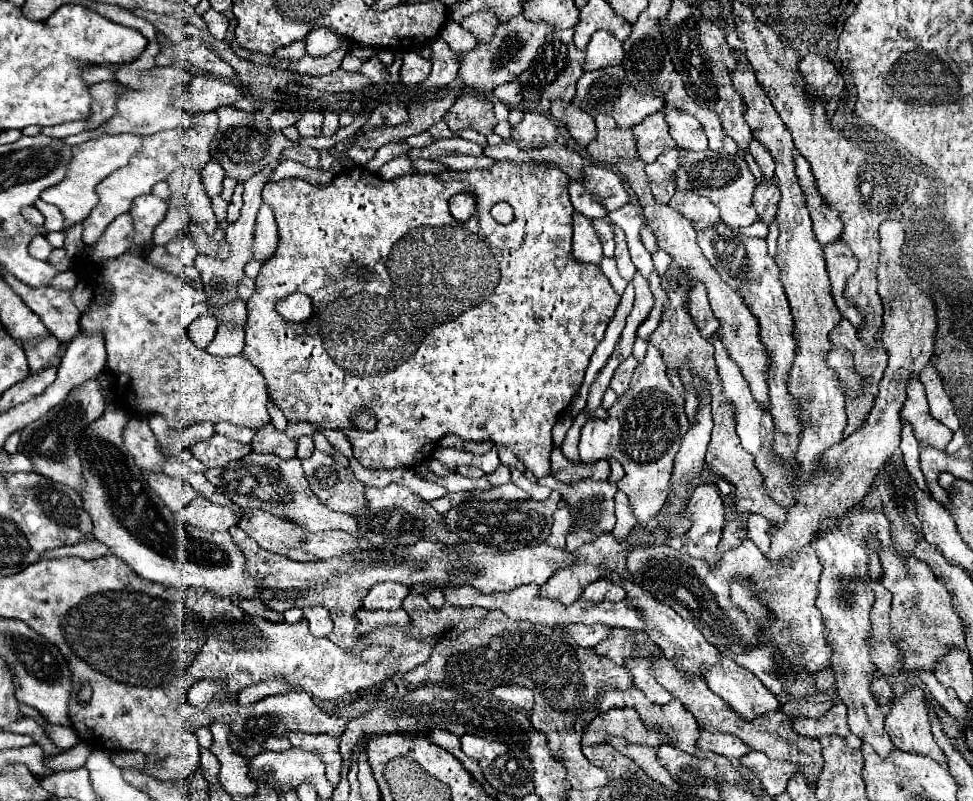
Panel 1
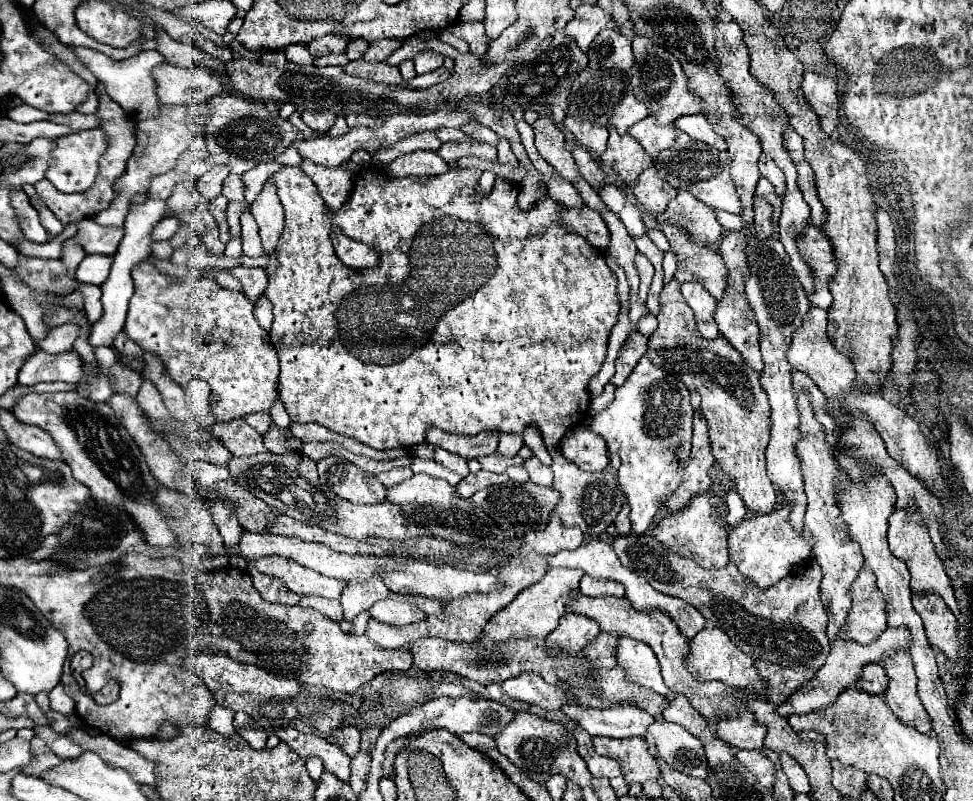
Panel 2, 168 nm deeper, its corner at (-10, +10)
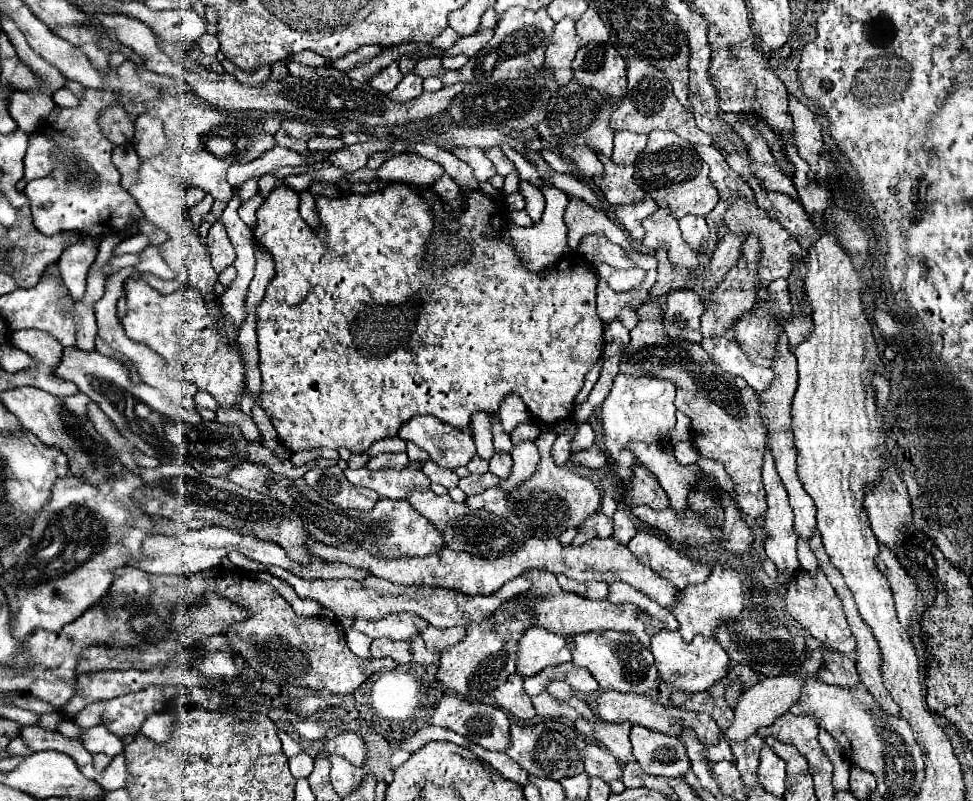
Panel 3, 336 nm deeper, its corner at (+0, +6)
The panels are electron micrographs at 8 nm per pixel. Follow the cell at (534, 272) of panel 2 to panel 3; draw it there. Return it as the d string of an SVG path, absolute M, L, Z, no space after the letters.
M387 184L383 190L371 194L343 194L339 198L315 196L317 210L323 222L319 234L315 234L307 222L299 214L299 194L287 186L277 186L265 198L263 206L257 210L257 228L253 236L259 246L271 252L275 258L275 278L267 286L265 298L257 308L257 336L259 336L259 368L263 374L261 398L259 404L267 410L277 430L277 436L285 448L291 452L313 450L313 448L349 448L355 454L367 452L377 440L395 438L399 428L417 414L431 414L441 422L455 426L457 430L467 430L471 426L471 418L477 412L497 414L499 404L507 394L517 394L525 406L529 408L533 420L543 426L553 426L555 422L563 422L571 418L575 412L575 396L583 386L585 374L593 368L593 364L601 358L603 352L603 322L595 312L595 296L597 296L597 272L593 266L579 254L569 252L549 270L539 272L525 266L525 262L517 256L515 248L501 240L501 232L507 220L507 206L483 194L481 190L461 188L461 200L457 208L449 208L445 202L445 210L449 210L451 226L455 226L455 234L471 246L471 258L463 258L463 262L455 262L455 266L431 266L427 258L427 242L431 242L431 234L435 234L435 212L433 200L425 198L417 188L407 184Z

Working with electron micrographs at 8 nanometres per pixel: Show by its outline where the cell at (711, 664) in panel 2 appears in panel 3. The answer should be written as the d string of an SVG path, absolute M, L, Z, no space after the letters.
M657 632L651 638L651 652L655 656L655 666L659 676L669 682L673 688L683 692L703 692L721 682L729 672L729 656L721 644L711 636L695 636L691 642L685 642L679 632Z

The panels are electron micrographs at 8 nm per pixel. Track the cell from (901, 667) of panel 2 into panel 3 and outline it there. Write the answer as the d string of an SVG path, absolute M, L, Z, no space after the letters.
M815 534L815 536L811 538L811 548L813 548L815 556L817 556L819 562L821 562L821 568L823 568L823 572L825 572L827 580L831 582L831 586L833 586L835 592L837 592L837 596L841 598L841 602L843 602L843 606L845 606L847 622L849 622L849 626L851 626L851 630L853 630L853 636L857 638L857 650L855 650L855 652L857 652L857 660L855 660L855 666L857 666L857 672L859 672L859 676L861 676L861 682L865 684L865 688L873 694L873 698L879 702L879 706L881 706L887 714L901 718L899 706L893 702L891 694L887 694L887 688L883 686L883 676L881 676L881 664L883 664L883 660L881 660L881 654L879 654L879 644L875 642L875 636L871 634L871 628L861 620L861 616L859 616L859 612L857 612L857 606L855 606L855 600L853 600L853 594L851 594L851 590L847 590L847 584L843 582L843 576L839 574L839 570L835 570L835 566L831 566L831 560L827 558L827 552L823 550L823 542L821 542L821 536L819 536L819 534Z

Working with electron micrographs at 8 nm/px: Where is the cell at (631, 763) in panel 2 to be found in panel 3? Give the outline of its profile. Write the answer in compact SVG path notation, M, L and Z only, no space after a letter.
M579 718L575 722L575 728L587 740L597 742L599 746L603 746L609 754L613 754L617 758L617 762L621 764L621 768L625 768L627 758L631 758L631 740L629 740L631 724L629 722L609 724L609 722L597 720L597 718L595 720Z

